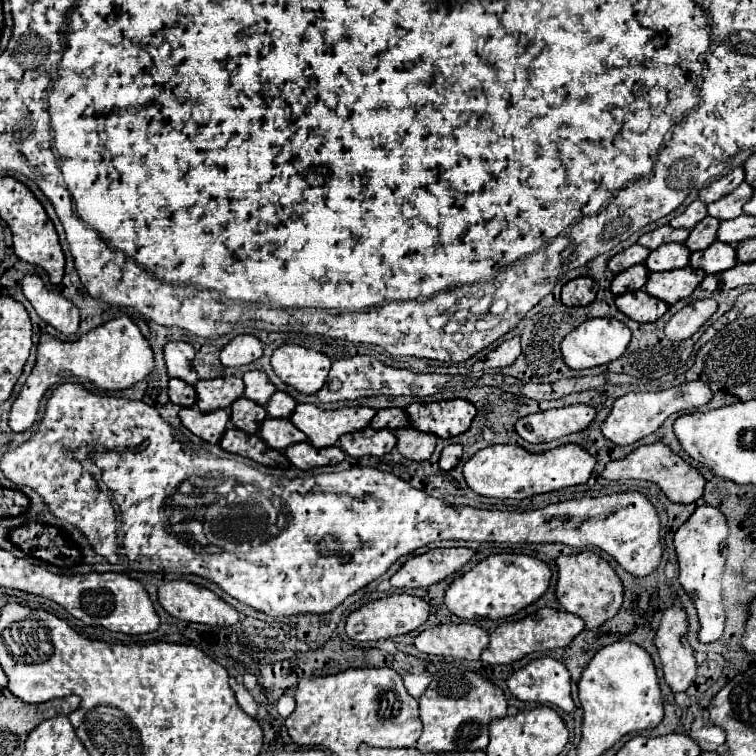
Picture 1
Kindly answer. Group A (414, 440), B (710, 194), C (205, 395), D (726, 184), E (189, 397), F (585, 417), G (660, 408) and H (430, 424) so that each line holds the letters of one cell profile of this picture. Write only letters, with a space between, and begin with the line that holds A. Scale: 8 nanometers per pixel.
A
B D
C
E
F
G
H

